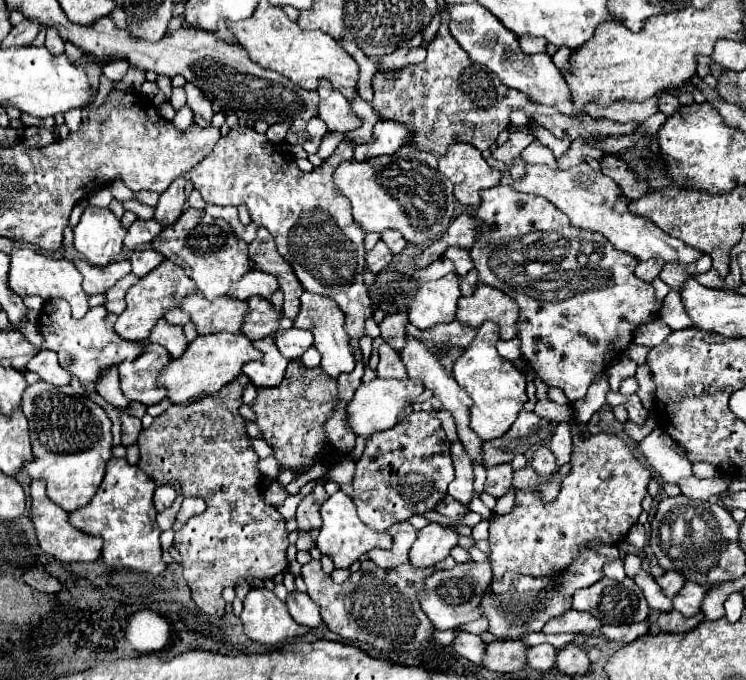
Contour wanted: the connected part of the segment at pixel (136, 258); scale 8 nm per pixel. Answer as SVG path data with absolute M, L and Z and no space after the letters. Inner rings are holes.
M145 249L145 251L133 251L129 261L133 265L133 273L137 277L145 277L149 271L153 271L165 257L159 251L153 249Z

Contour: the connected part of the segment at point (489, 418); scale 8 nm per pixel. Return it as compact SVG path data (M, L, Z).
M485 321L473 339L473 343L463 351L463 355L453 365L453 377L473 399L469 409L471 429L479 435L481 441L491 441L503 435L511 423L517 419L523 409L525 395L525 373L521 373L511 361L499 357L495 345L499 341L499 327L493 321Z

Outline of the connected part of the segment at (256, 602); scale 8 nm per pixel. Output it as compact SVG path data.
M251 589L241 613L245 635L263 645L277 645L291 637L301 637L309 629L295 623L283 601L267 589Z

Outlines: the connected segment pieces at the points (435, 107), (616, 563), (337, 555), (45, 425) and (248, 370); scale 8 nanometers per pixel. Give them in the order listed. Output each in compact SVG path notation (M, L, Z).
M441 11L441 27L427 47L427 59L417 65L375 73L373 107L383 119L405 123L413 131L413 143L443 157L453 143L469 143L479 151L493 147L497 135L511 125L509 115L523 111L533 121L537 115L561 115L557 109L531 103L529 97L505 87L493 71L469 59L461 45L449 35L446 11Z
M617 558L613 561L607 561L603 566L603 572L605 576L615 579L615 581L619 583L626 578L624 563L621 558Z
M337 491L335 495L331 495L323 505L321 505L321 519L323 519L323 527L319 531L317 537L317 549L323 555L329 555L335 563L335 567L351 567L351 563L355 563L363 553L381 547L381 549L389 549L393 545L391 535L387 531L373 531L371 527L367 527L355 513L355 505L353 499L347 497L343 491Z
M37 381L25 389L21 411L29 419L29 435L33 461L25 463L31 479L47 481L47 497L67 513L87 505L105 475L105 465L111 459L111 419L107 413L71 389L71 385L55 387Z
M273 337L257 339L257 341L253 341L253 345L259 351L263 351L265 357L261 361L245 363L243 373L251 379L251 383L255 387L273 387L273 385L281 383L289 361L277 351L277 345L275 345Z

